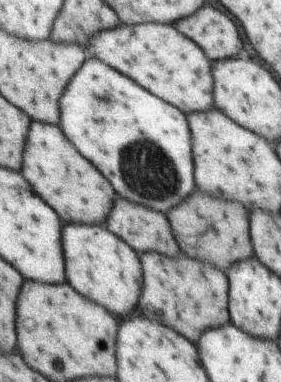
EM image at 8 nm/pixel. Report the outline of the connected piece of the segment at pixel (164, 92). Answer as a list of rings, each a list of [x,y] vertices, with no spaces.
[[[142,23],[142,25],[118,25],[116,29],[98,31],[88,39],[88,58],[98,58],[126,73],[128,79],[136,79],[136,83],[144,83],[144,88],[152,95],[167,100],[174,107],[180,108],[186,115],[194,111],[208,111],[216,108],[212,87],[212,61],[192,41],[179,32],[173,25],[162,23]]]

